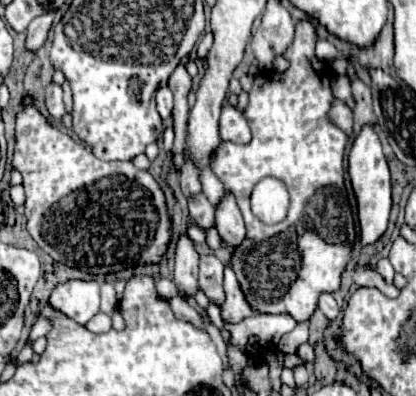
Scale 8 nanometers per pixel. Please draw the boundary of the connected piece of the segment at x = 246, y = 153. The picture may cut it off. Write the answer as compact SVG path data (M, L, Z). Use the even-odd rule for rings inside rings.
M309 20L297 22L295 40L283 52L283 58L289 62L289 68L281 74L273 70L259 72L249 92L249 106L245 110L245 118L251 126L253 140L245 146L221 142L221 146L217 148L217 156L211 160L211 168L217 174L217 178L225 184L225 190L239 198L239 210L245 210L247 238L233 252L231 264L249 304L265 314L287 312L297 322L305 322L313 316L321 292L339 290L341 272L349 262L349 252L355 240L353 214L345 198L347 190L343 184L343 154L347 146L347 136L327 116L335 100L331 92L333 70L315 56L315 42L315 26ZM265 176L279 178L283 184L287 184L289 190L289 212L287 218L279 224L259 222L249 208L249 196L253 192L253 186Z

